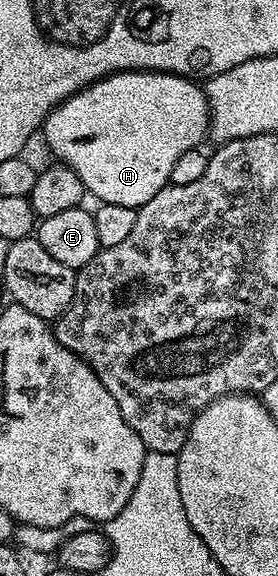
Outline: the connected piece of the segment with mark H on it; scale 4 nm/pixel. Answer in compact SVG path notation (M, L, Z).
M116 71L63 99L44 118L42 136L55 158L78 173L85 192L100 203L126 205L139 209L163 187L169 186L174 161L182 153L195 151L206 139L208 98L199 82L168 71Z

